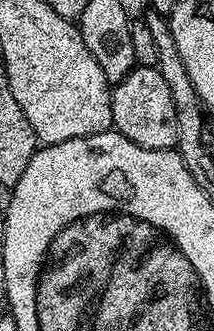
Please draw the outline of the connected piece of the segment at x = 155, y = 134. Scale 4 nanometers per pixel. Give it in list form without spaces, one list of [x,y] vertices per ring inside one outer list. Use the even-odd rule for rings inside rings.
[[[134,67],[132,72],[112,85],[111,114],[113,128],[135,142],[135,146],[143,146],[147,150],[176,149],[179,126],[175,118],[175,102],[171,99],[167,81],[157,67]]]

